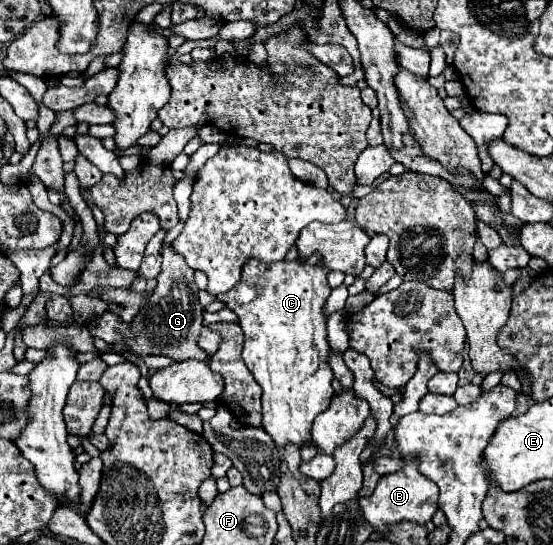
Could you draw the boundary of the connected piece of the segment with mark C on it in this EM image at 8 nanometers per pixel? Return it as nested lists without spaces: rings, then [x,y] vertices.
[[[320,255],[276,263],[250,257],[240,283],[228,295],[216,297],[238,315],[238,325],[246,337],[242,359],[264,389],[262,427],[278,447],[288,443],[300,447],[312,445],[312,421],[328,407],[334,395],[324,315],[324,303],[332,291],[326,279],[328,271]]]

